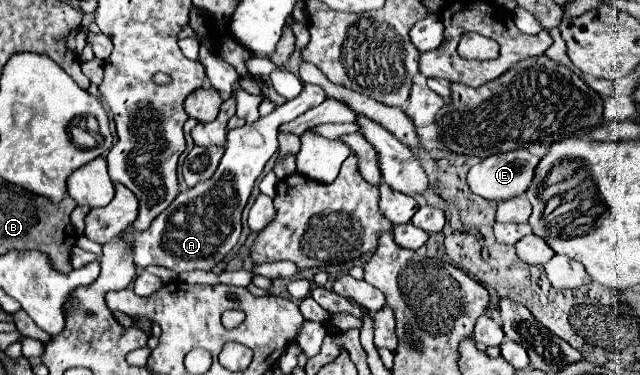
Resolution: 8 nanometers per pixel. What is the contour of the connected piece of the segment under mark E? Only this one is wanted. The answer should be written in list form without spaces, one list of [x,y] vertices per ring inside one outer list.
[[[516,149],[516,151],[508,151],[508,153],[490,155],[468,171],[468,185],[476,195],[480,195],[484,199],[492,199],[492,201],[512,199],[516,195],[522,195],[530,187],[538,161],[540,161],[540,157],[532,155],[528,149]]]

